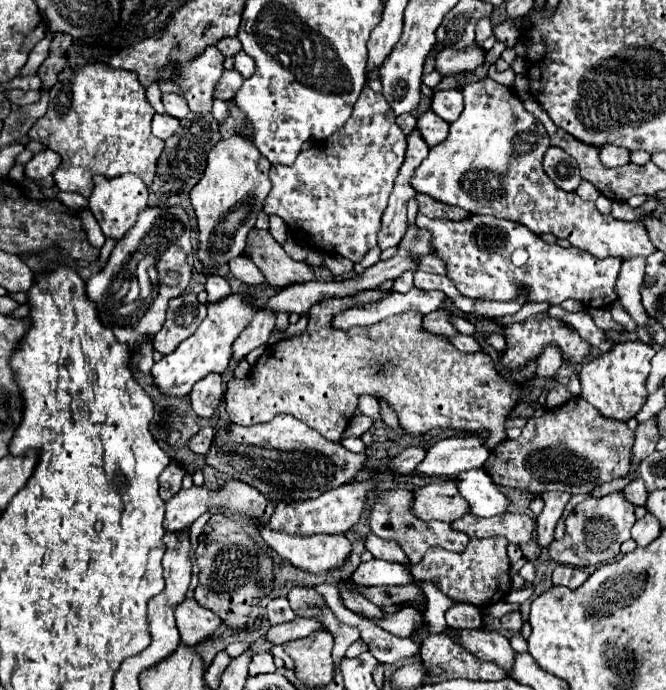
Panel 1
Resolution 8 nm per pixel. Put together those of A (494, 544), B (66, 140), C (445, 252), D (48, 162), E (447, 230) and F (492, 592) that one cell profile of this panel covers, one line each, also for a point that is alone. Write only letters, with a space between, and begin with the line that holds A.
A F
B
C E
D

